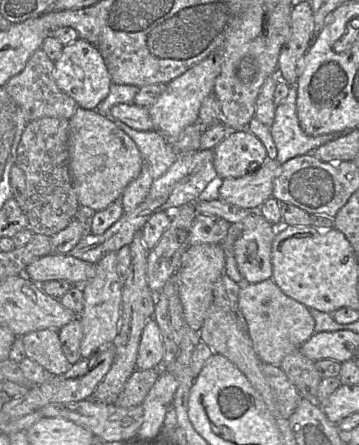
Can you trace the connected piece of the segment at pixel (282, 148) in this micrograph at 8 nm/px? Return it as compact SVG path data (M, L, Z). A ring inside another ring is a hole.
M297 82L289 86L287 97L276 106L274 121L270 127L277 149L276 160L280 164L296 156L313 153L320 145L343 134L329 133L319 136L306 134L299 124L296 103Z

